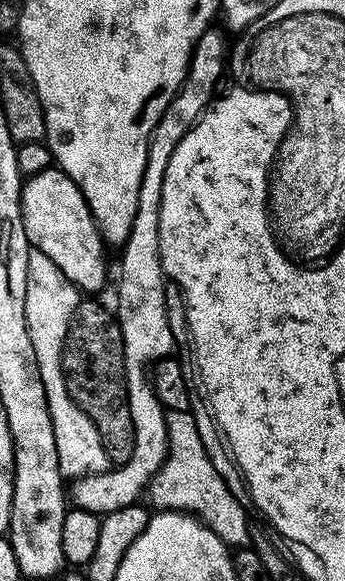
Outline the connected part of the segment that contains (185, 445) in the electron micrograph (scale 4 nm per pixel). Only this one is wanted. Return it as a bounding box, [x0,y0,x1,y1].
[147,410,250,550]

